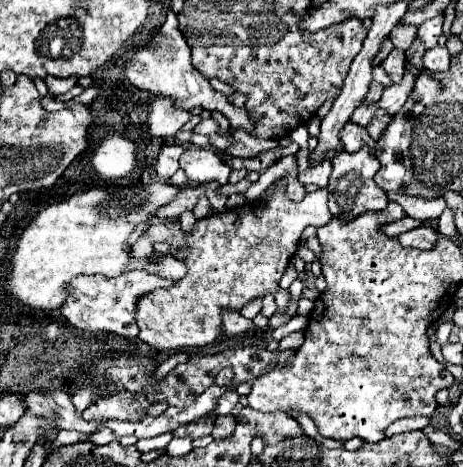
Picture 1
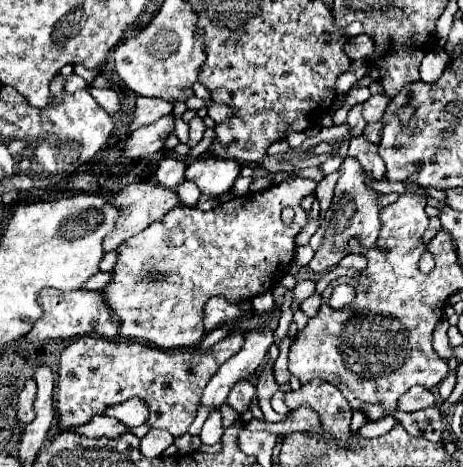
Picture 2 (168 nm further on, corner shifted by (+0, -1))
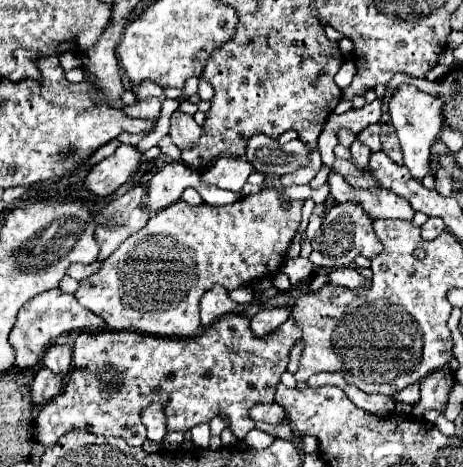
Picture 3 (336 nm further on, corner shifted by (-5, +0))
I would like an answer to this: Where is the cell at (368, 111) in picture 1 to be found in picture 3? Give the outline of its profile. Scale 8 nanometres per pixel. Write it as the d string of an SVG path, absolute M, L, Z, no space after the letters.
M258 135L248 141L246 159L254 165L258 173L282 177L286 173L294 173L296 169L306 167L310 153L312 147L300 139L282 145L268 135Z

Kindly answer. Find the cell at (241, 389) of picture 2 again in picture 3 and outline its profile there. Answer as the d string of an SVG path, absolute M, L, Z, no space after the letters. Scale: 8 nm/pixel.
M256 403L250 409L250 417L254 421L266 421L266 423L274 423L276 425L276 423L280 423L286 417L286 413L276 403Z

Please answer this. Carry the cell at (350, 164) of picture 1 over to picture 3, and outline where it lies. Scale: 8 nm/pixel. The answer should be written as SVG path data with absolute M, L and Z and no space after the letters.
M346 201L336 203L322 219L322 227L316 231L316 237L312 241L312 255L310 261L316 267L328 267L328 269L344 269L354 267L354 257L364 255L368 259L374 259L382 251L382 243L374 233L372 219L364 213L360 203Z

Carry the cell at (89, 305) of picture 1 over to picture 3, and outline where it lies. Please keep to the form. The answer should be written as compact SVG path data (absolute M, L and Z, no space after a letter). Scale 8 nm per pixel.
M52 289L36 295L34 299L28 301L28 305L18 313L18 321L10 333L12 347L16 349L16 361L14 365L18 367L36 367L40 363L42 353L52 345L52 341L62 335L70 333L76 329L87 331L99 331L106 327L106 323L101 317L94 315L92 311L86 311L74 295L64 293L62 289Z

